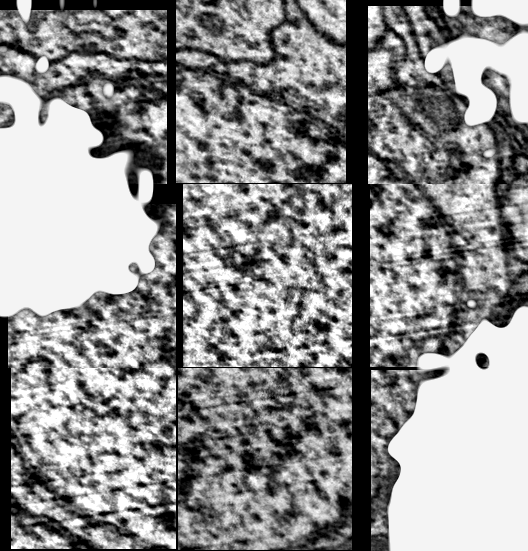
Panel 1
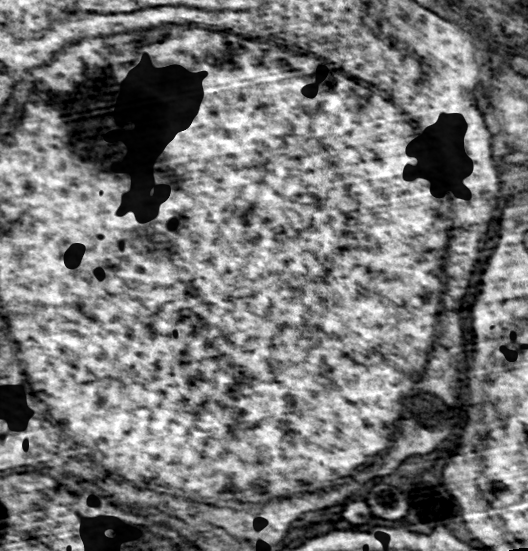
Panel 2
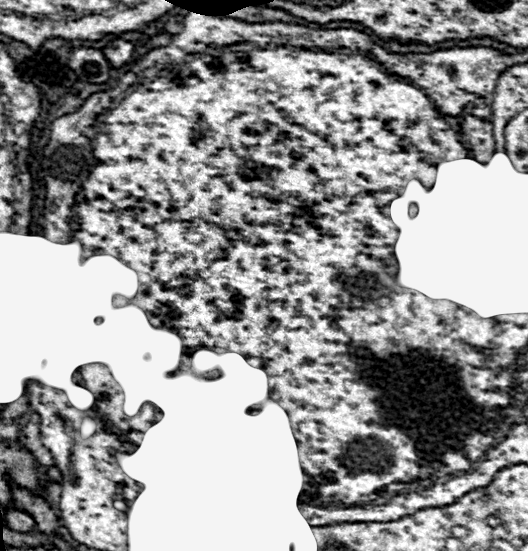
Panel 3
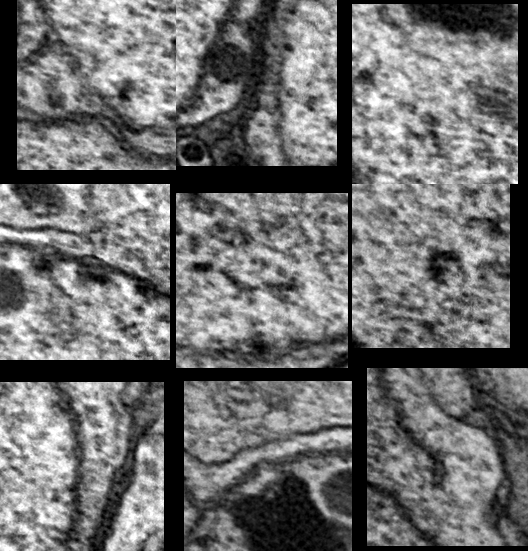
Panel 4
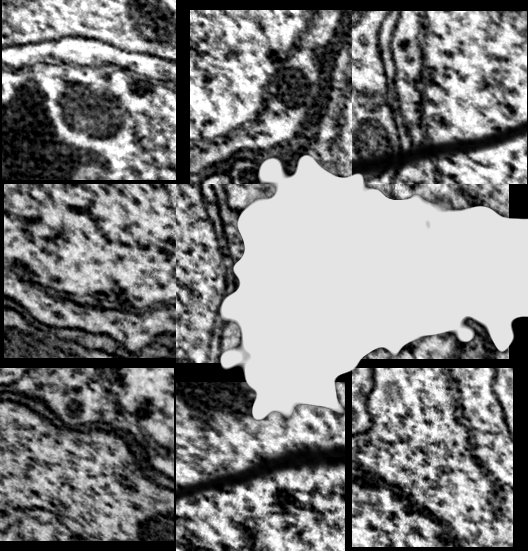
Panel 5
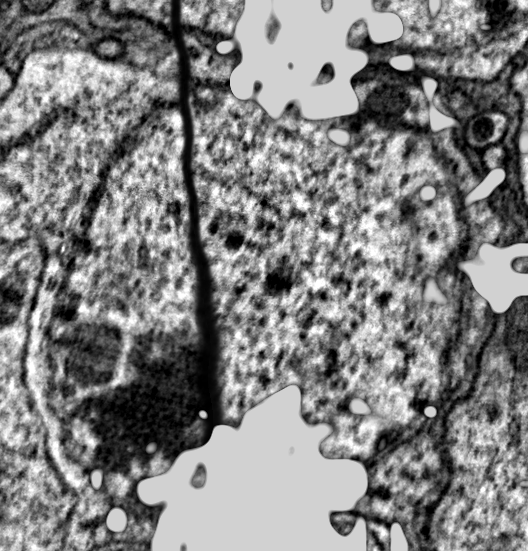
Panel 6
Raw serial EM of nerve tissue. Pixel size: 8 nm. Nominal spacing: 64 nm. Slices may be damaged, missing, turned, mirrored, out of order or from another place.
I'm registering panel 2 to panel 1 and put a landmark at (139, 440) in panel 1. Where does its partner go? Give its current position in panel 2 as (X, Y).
(169, 402)

